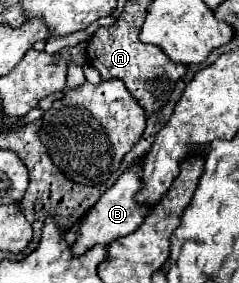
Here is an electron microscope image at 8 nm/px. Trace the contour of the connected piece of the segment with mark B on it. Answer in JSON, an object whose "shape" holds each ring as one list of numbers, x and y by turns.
{"shape":[[134,163,134,167,130,167,130,171,126,171,102,197,100,201,90,209,90,213,80,221,80,227,76,231,76,239,72,245,72,255,80,257,84,255,88,249,96,247,96,245,108,245,118,237,130,235,132,231,136,231,136,227,144,221,144,217,150,213,150,207,146,205,138,205,134,201,136,193,142,189,142,177,140,177,140,163]]}

